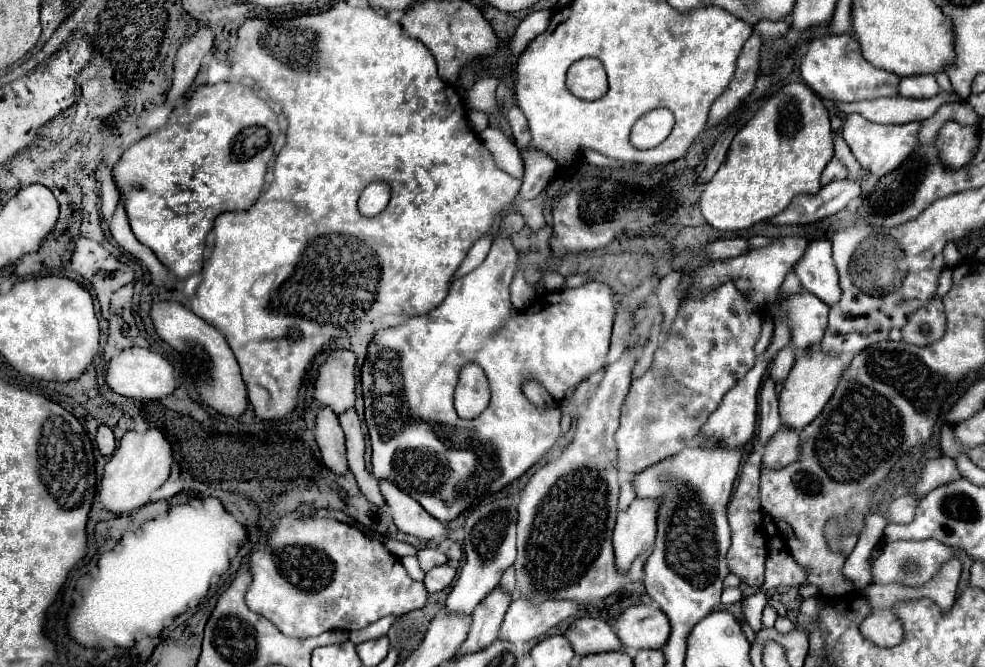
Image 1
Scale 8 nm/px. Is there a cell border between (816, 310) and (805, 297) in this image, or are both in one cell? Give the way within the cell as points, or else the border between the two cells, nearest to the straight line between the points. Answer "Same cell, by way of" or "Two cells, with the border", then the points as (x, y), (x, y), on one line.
Same cell, by way of (813, 302)

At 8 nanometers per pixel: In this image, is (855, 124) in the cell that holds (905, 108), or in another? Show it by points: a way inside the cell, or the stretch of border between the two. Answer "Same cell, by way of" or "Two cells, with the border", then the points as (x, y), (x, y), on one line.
Two cells, with the border (845, 115), (859, 113), (868, 121), (886, 125), (898, 126), (913, 123), (914, 121), (921, 123)

